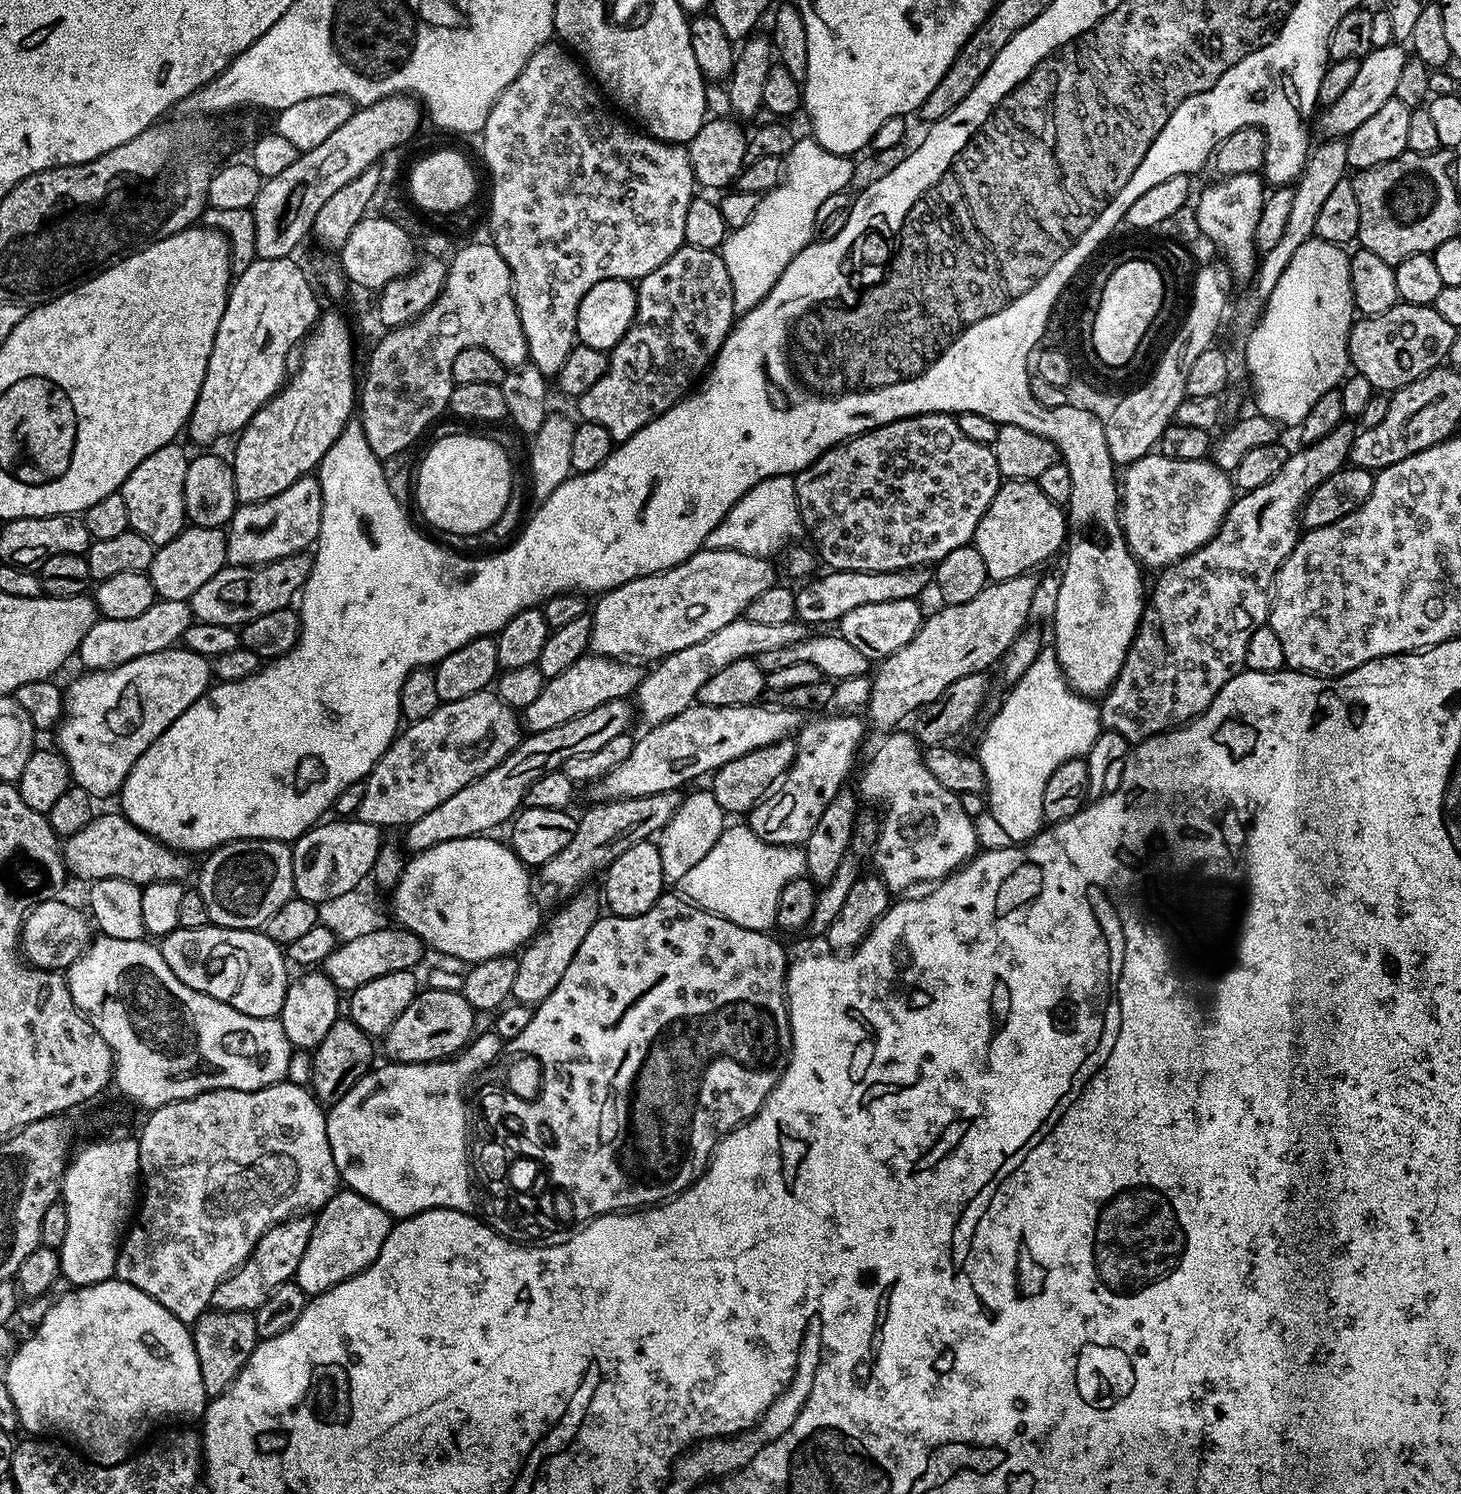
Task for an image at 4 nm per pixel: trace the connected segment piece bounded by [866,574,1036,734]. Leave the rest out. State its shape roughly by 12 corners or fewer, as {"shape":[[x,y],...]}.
{"shape":[[1034,577],[944,604],[879,661],[867,723],[899,729],[950,682],[999,665]]}

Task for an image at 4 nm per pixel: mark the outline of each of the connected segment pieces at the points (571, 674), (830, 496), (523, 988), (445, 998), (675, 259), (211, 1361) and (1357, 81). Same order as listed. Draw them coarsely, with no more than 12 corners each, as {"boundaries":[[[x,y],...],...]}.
{"boundaries":[[[584,655],[522,710],[529,733],[631,697],[639,663]],[[927,412],[794,479],[837,572],[935,565],[1002,483],[991,447]],[[599,895],[571,897],[519,953],[511,999],[541,1004],[590,926]],[[417,991],[382,1037],[385,1057],[428,1064],[473,1039],[463,991]],[[685,244],[635,285],[606,374],[574,400],[614,442],[688,395],[738,316]],[[251,1312],[191,1325],[202,1386],[221,1396],[256,1349]],[[1373,48],[1354,82],[1319,113],[1328,138],[1346,138],[1398,90],[1410,56]]]}

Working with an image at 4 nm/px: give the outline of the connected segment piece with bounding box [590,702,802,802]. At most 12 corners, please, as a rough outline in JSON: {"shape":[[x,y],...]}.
{"shape":[[691,704],[591,785],[674,792],[801,727],[795,708]]}

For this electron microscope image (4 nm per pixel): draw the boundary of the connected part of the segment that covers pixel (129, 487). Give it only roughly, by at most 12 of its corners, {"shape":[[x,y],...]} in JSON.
{"shape":[[173,442],[126,478],[130,529],[151,544],[186,527],[189,453]]}

